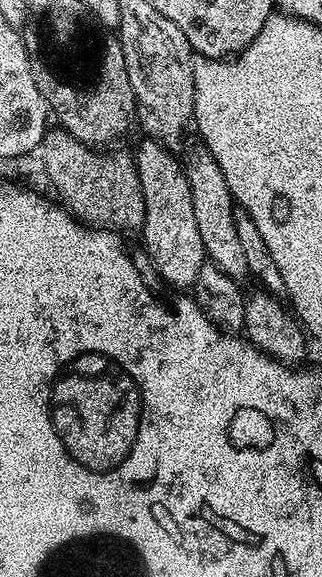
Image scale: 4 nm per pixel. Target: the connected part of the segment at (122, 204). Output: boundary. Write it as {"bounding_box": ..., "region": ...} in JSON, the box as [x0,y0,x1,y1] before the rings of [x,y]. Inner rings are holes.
{"bounding_box":[39,128,144,232],"region":[[[49,128],[41,138],[39,155],[50,184],[57,189],[60,205],[78,222],[98,230],[137,232],[144,224],[143,188],[137,165],[132,153],[113,149],[117,148],[94,148],[75,140],[66,130]]]}

